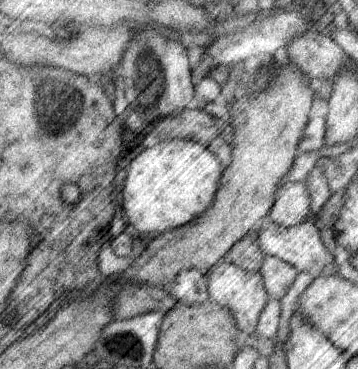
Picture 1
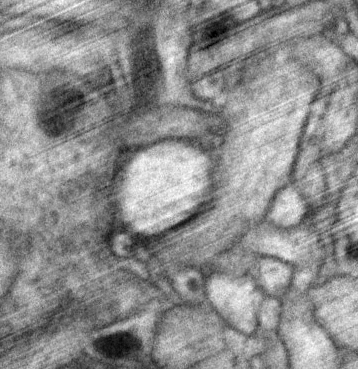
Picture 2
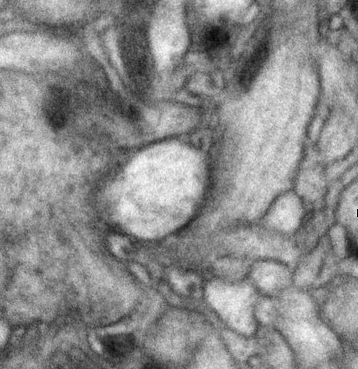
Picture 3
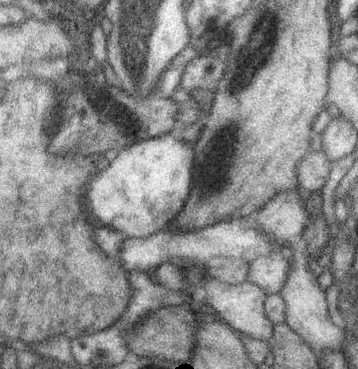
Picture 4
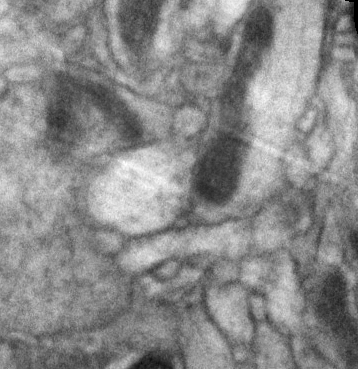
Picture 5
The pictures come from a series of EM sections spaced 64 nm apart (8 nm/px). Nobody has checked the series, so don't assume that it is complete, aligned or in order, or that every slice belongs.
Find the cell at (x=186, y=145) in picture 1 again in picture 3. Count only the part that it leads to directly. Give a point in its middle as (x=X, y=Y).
(x=165, y=186)

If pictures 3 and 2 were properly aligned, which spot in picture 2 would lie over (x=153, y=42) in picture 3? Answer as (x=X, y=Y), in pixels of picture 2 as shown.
(x=159, y=44)

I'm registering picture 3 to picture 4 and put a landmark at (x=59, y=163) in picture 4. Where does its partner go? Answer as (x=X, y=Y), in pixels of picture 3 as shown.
(x=68, y=154)

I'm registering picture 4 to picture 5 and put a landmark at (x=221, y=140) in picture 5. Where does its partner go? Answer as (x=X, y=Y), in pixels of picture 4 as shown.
(x=219, y=130)

